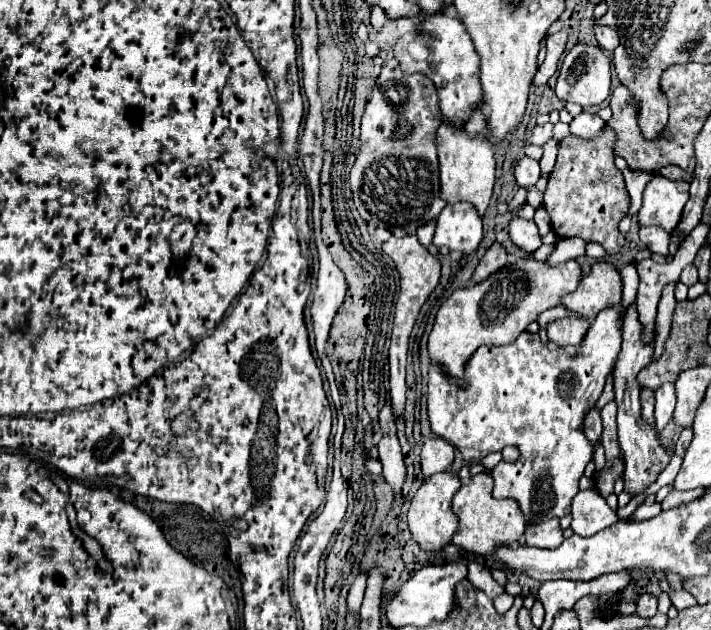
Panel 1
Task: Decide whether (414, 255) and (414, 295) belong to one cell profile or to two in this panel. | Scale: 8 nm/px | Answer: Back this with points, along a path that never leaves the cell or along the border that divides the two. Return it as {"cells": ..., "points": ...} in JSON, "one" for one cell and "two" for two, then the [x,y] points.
{"cells":"one","points":[[413,290]]}

